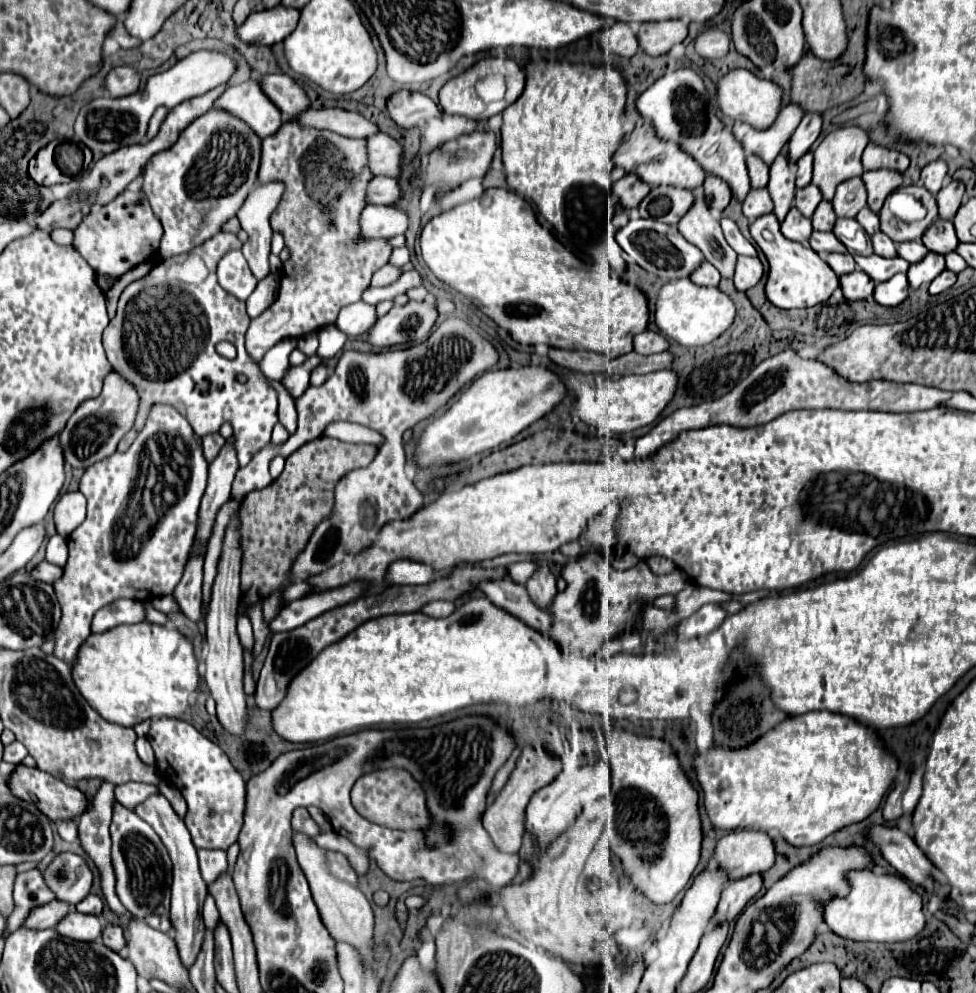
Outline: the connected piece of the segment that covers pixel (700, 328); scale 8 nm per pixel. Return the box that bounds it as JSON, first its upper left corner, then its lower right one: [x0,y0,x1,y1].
[654,279,736,347]

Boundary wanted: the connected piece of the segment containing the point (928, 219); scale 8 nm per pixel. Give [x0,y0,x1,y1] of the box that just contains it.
[880,203,938,243]

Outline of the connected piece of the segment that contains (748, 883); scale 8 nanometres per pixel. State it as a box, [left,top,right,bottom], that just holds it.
[708,873,762,929]

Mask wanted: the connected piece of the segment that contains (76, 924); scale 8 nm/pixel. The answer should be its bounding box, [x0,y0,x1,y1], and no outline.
[56,911,104,941]

